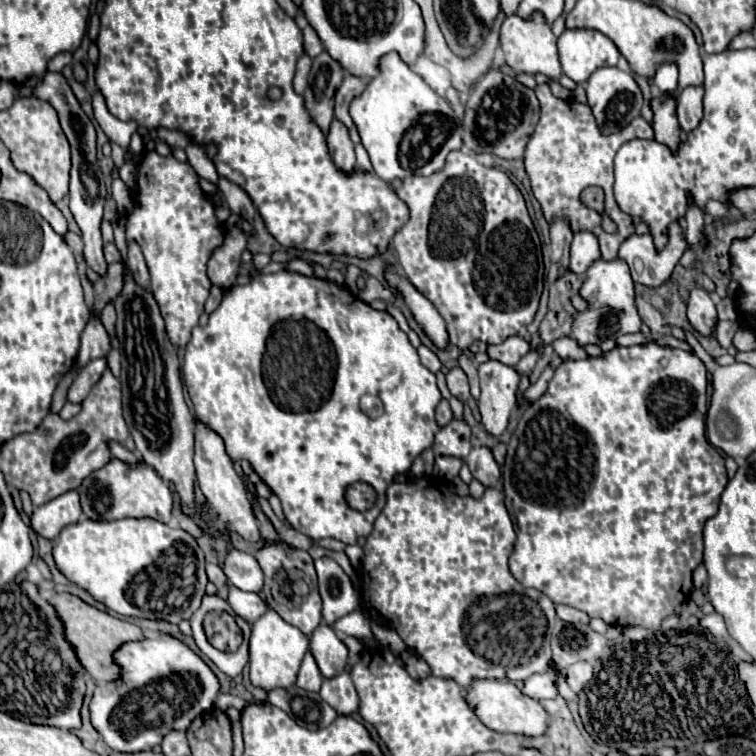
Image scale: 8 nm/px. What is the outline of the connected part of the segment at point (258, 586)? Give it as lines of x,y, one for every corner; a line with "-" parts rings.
230,548
230,554
224,558
224,574
230,584
244,592
260,592
264,586
264,574
258,560
236,548

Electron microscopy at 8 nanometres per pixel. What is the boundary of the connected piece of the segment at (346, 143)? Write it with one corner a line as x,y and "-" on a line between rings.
332,120
330,130
328,130
328,146
330,154
340,170
352,170
356,164
354,156
354,144
348,136
348,128
340,120

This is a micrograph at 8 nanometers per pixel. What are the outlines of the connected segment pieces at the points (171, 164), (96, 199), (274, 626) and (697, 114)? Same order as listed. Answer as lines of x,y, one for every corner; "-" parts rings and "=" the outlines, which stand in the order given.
146,152
138,166
138,190
136,210
126,218
126,238
134,238
142,246
168,338
174,346
184,348
204,312
204,302
212,286
206,278
206,258
222,242
224,230
188,162
182,164
176,158
=
46,72
42,82
34,88
34,96
40,100
46,100
60,118
60,126
70,142
70,150
72,150
72,170
70,170
70,210
74,214
74,220
78,222
78,226
82,228
82,238
84,238
84,258
88,262
88,266
98,272
104,274
106,272
106,260
102,256
102,214
104,214
104,200
106,200
106,184
104,184
104,174
98,166
98,158
96,158
96,130
92,120
84,114
80,102
76,100
72,88
68,86
66,78
62,76
62,72
=
268,608
264,616
260,616
252,624
250,634
250,680
254,686
260,686
264,690
272,688
286,688
296,682
298,668
302,664
302,658
308,650
308,638
292,624
288,624
278,612
=
690,86
682,92
682,98
676,104
676,118
678,118
678,126
684,132
694,130
700,120
702,120
702,96
704,96
704,88
702,86

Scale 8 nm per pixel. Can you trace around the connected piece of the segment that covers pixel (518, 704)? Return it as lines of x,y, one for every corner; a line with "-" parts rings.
474,678
472,684
466,688
464,700
468,702
468,706
474,708
474,714
480,718
480,722
492,730
522,736
540,736
542,730
546,730
546,710
540,706
540,702
522,694
522,690
508,680

